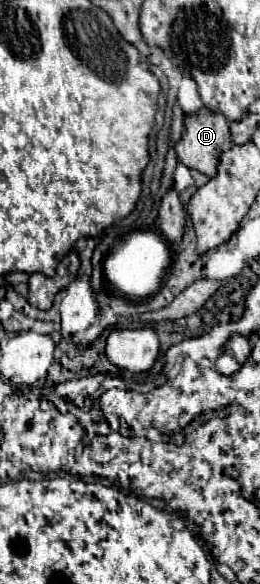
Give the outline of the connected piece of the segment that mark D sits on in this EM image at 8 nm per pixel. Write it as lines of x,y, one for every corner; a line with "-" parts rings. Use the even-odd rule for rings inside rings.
202,107
196,113
190,113
190,115
184,117
184,127
186,127
186,131
174,147
176,155
178,155
178,161
182,161
190,169
196,169
196,171
200,171
208,177
214,177
220,153
224,153
232,147
228,119
222,113
216,113
216,111
210,111
210,109

